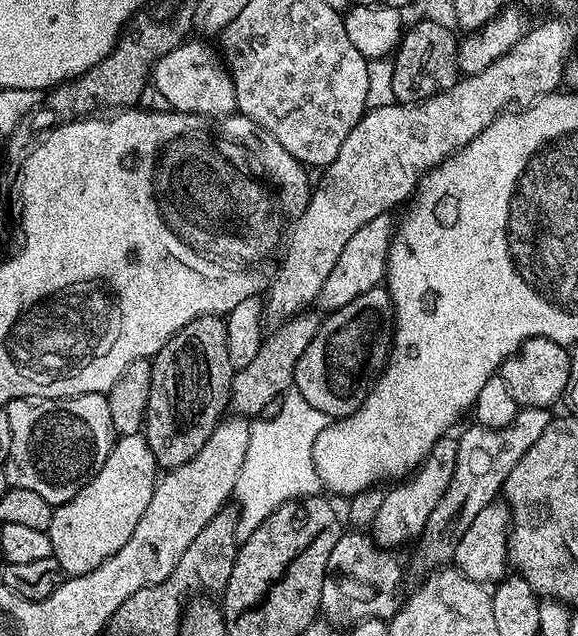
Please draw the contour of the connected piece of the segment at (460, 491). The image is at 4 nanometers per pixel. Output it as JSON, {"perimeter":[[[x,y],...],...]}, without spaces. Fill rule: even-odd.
{"perimeter":[[[546,408],[518,409],[515,420],[503,428],[487,428],[480,424],[472,424],[457,438],[455,452],[455,472],[451,476],[451,484],[447,492],[443,492],[443,500],[435,504],[435,512],[427,520],[425,529],[419,536],[421,551],[417,554],[417,566],[424,572],[432,572],[438,568],[445,568],[452,563],[453,553],[463,536],[467,532],[471,520],[483,512],[491,503],[498,501],[504,491],[507,476],[511,468],[523,460],[527,448],[543,436],[551,421],[550,411]]]}

